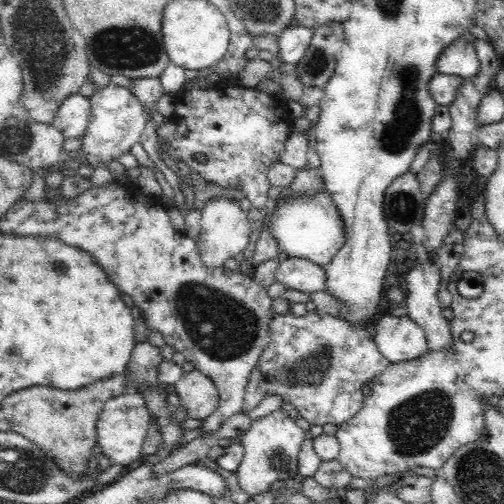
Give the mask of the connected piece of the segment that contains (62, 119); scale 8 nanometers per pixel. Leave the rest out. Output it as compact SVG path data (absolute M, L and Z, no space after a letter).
M79 92L66 96L53 118L53 125L68 138L81 138L90 120L91 104L89 97Z

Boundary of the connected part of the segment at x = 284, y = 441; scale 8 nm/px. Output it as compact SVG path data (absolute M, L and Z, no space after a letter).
M282 408L252 422L250 428L238 438L245 453L235 471L239 485L246 494L254 496L266 492L299 474L298 455L306 437L307 433Z

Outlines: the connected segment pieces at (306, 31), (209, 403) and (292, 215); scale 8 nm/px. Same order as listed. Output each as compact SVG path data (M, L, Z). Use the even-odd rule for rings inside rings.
M288 26L277 40L280 56L289 67L294 67L302 60L313 37L313 29L307 26Z
M195 368L185 372L174 386L189 418L204 421L220 404L220 395L214 381Z
M320 191L313 197L296 197L288 199L279 207L271 218L271 234L278 241L280 250L292 258L304 258L324 268L334 258L344 241L344 227L340 215L328 197L326 191Z

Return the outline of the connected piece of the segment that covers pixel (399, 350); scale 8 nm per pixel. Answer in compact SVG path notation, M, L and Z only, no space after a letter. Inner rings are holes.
M388 313L373 323L371 330L378 351L392 364L413 360L429 350L425 330L407 315Z

